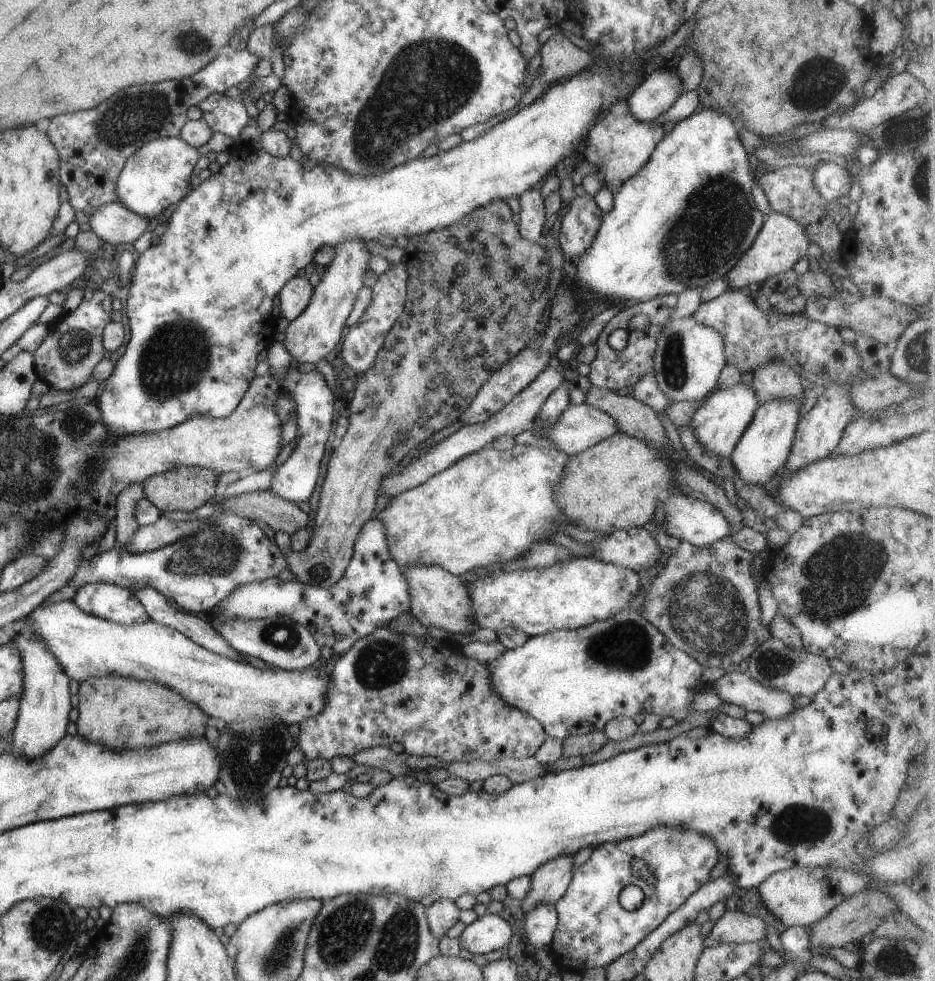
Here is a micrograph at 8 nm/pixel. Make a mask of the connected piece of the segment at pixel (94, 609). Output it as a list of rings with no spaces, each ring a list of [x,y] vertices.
[[[85,583],[70,601],[85,614],[114,623],[130,625],[149,619],[131,590],[109,583]]]

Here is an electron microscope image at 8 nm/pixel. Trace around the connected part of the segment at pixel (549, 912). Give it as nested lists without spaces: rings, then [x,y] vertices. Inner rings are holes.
[[[537,904],[524,913],[523,930],[527,942],[534,950],[548,950],[551,936],[555,931],[557,914],[553,904]]]

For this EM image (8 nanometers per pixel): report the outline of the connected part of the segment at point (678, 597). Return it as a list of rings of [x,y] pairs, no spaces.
[[[730,535],[724,536],[707,546],[702,546],[701,548],[696,547],[695,545],[689,544],[685,541],[680,541],[677,545],[676,551],[669,556],[667,560],[660,565],[658,569],[654,570],[653,578],[649,583],[649,589],[647,593],[644,594],[641,615],[644,620],[647,620],[654,628],[657,628],[663,636],[667,638],[667,641],[676,649],[682,650],[684,653],[687,653],[692,659],[695,659],[703,669],[717,666],[722,668],[725,673],[729,671],[737,670],[737,665],[741,660],[746,660],[746,658],[761,644],[764,640],[767,640],[770,637],[770,630],[767,625],[762,623],[760,606],[758,603],[758,594],[756,591],[757,586],[755,586],[755,580],[753,575],[751,575],[751,561],[754,558],[754,554],[747,552],[747,550],[739,548],[736,544],[730,539]]]

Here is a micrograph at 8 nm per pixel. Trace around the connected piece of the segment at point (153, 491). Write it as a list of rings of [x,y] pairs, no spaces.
[[[187,465],[174,466],[165,472],[148,476],[143,482],[143,490],[145,498],[163,513],[172,510],[183,512],[194,511],[195,508],[199,508],[209,499],[213,499],[220,489],[217,485],[217,474],[213,470]]]

